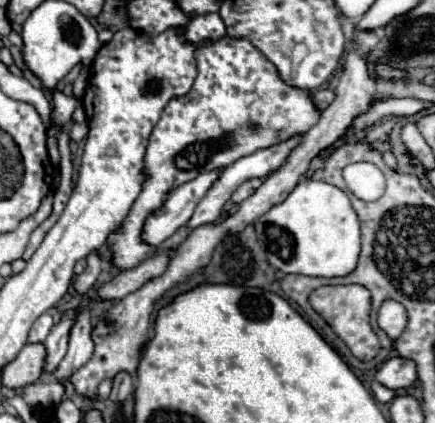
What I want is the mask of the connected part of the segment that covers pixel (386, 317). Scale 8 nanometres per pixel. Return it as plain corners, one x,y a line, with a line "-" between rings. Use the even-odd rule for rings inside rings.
396,301
382,303
378,311
378,325
388,333
392,341
396,341
402,335
406,323
408,323
408,315
402,303
396,303

